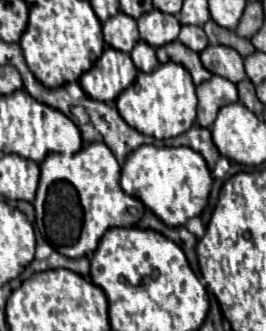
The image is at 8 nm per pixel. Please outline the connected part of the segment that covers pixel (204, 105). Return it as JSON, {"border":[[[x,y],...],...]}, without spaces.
{"border":[[[212,76],[210,80],[202,82],[196,88],[196,92],[198,92],[198,124],[206,128],[212,126],[220,106],[238,100],[236,84],[222,76]]]}

